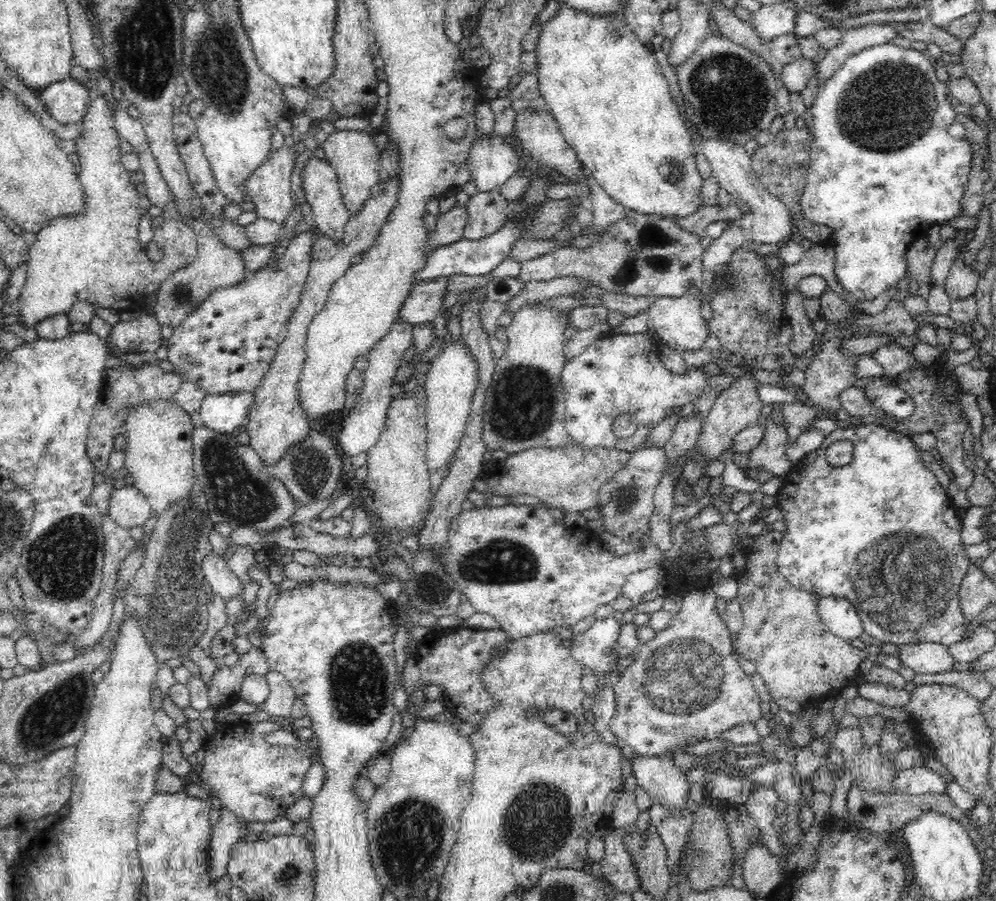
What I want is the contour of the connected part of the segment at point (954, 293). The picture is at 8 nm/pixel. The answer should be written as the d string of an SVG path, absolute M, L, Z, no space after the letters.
M963 254L956 260L943 287L951 301L964 300L976 293L979 274L965 264Z

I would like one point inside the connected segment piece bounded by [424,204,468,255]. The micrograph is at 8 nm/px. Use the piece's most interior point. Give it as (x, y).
(449, 230)

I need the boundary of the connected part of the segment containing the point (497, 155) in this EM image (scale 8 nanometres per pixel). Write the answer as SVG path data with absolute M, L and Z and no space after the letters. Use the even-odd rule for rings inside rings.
M488 133L478 134L464 164L479 192L490 192L504 186L518 170L520 161L519 153L508 138Z

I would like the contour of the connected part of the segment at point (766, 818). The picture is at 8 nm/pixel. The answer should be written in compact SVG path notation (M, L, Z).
M758 787L744 803L747 813L756 820L760 830L772 828L772 822L776 817L776 804L779 804L779 796L772 788Z

